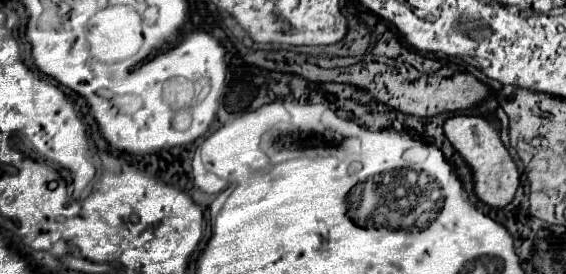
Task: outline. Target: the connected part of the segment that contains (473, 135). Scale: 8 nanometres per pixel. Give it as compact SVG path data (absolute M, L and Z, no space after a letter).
M453 116L445 122L445 136L471 166L477 198L491 208L505 208L507 204L511 204L519 188L519 170L501 142L499 128L477 116Z

